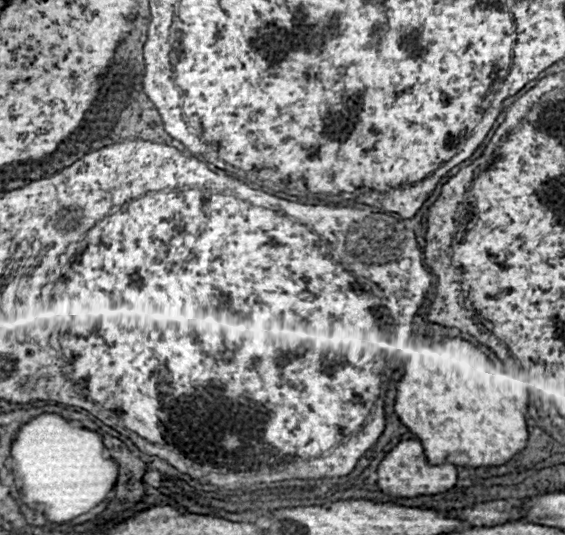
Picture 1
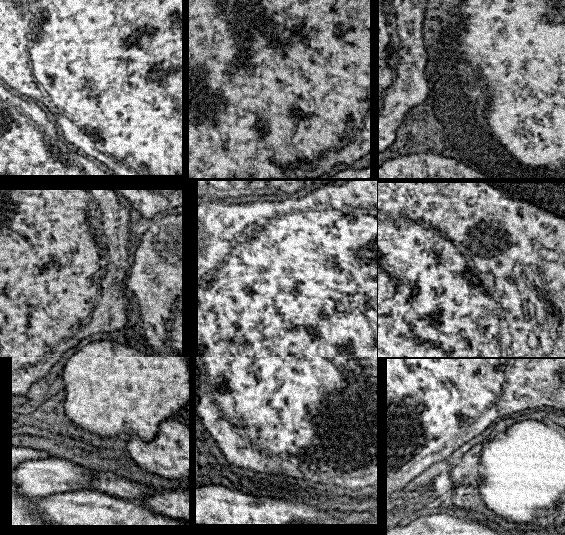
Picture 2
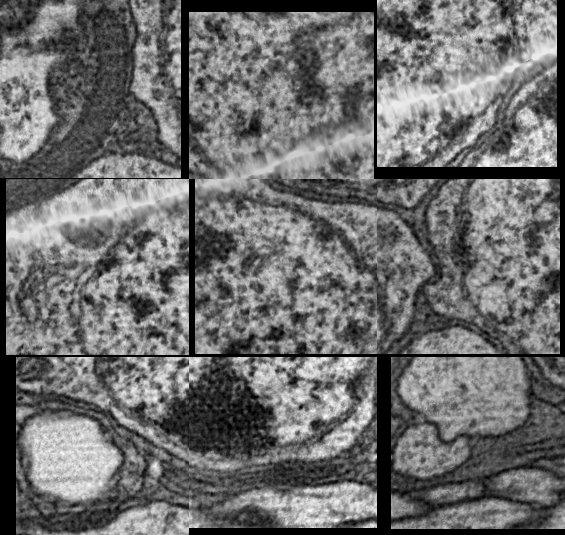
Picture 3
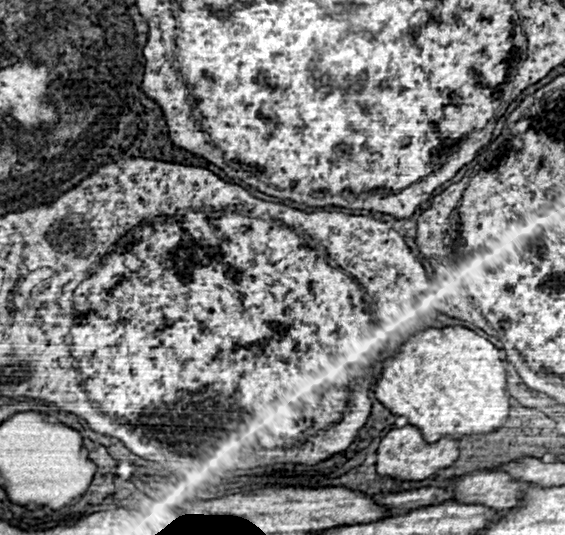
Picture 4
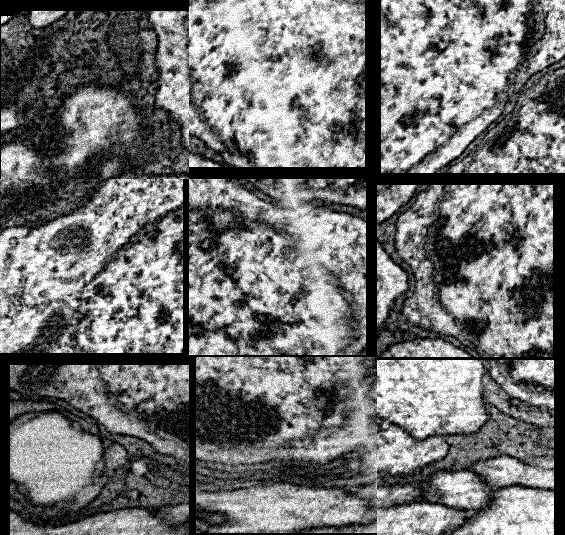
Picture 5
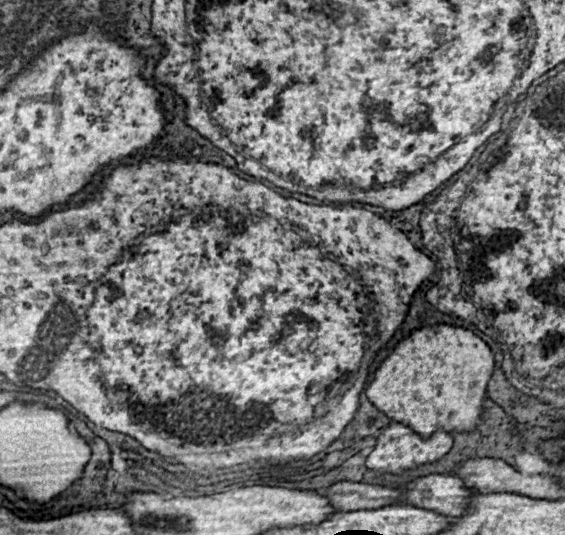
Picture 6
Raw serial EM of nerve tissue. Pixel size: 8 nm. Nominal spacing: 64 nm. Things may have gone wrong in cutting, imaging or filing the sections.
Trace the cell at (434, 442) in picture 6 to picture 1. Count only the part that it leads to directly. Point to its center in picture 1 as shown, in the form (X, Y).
(405, 473)

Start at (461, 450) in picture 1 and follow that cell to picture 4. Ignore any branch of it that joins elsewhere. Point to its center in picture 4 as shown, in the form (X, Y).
(449, 382)

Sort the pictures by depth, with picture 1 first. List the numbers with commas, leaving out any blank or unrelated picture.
1, 2, 3, 4, 5, 6

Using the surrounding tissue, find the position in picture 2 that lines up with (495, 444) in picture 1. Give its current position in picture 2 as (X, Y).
(92, 418)

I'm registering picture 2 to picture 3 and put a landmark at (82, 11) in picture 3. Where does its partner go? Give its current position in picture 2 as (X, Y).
(478, 15)

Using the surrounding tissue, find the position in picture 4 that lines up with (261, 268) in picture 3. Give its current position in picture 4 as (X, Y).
(243, 277)

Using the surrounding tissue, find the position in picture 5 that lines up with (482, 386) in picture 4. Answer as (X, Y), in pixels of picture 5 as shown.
(465, 394)

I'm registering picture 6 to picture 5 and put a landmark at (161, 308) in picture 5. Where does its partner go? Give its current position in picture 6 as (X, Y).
(170, 312)

